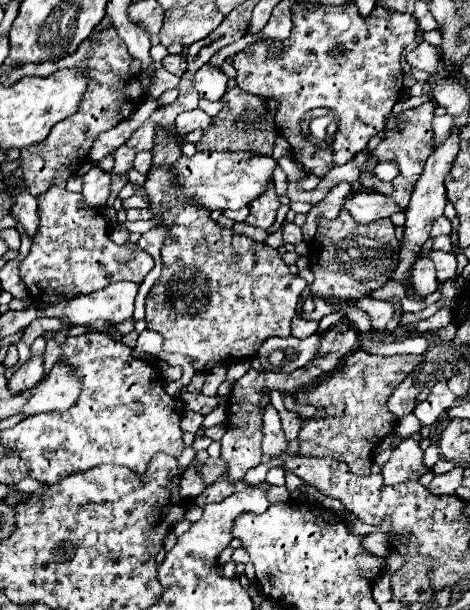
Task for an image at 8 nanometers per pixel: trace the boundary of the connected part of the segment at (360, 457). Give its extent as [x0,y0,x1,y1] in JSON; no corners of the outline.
[295,349,421,475]

